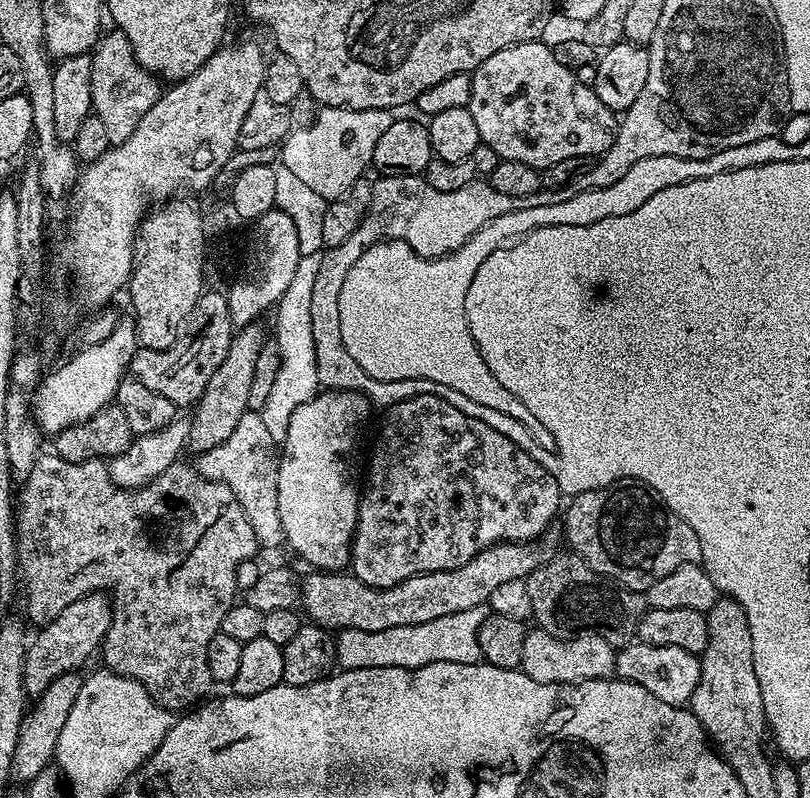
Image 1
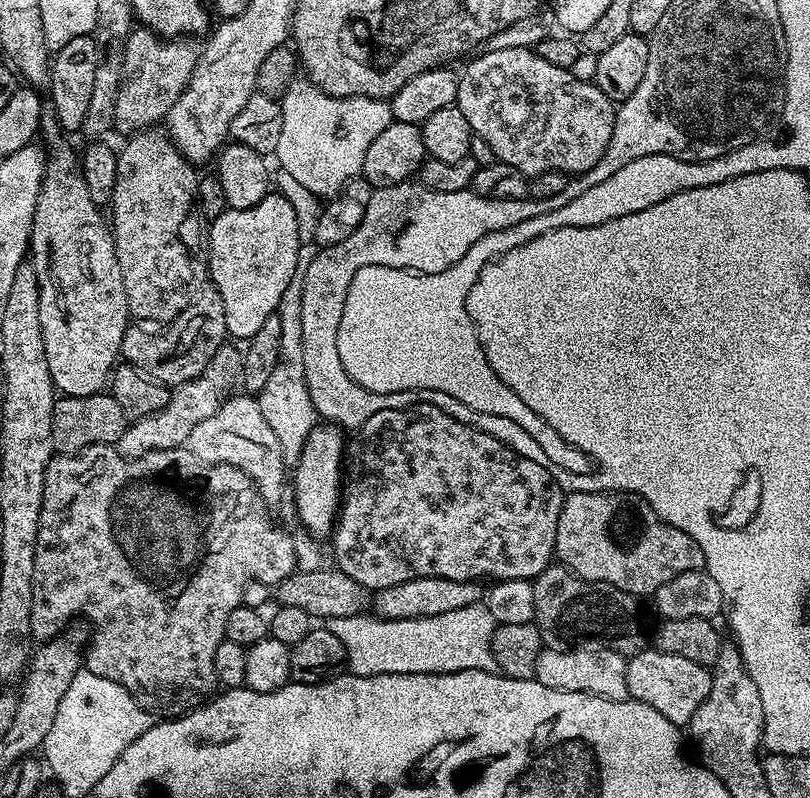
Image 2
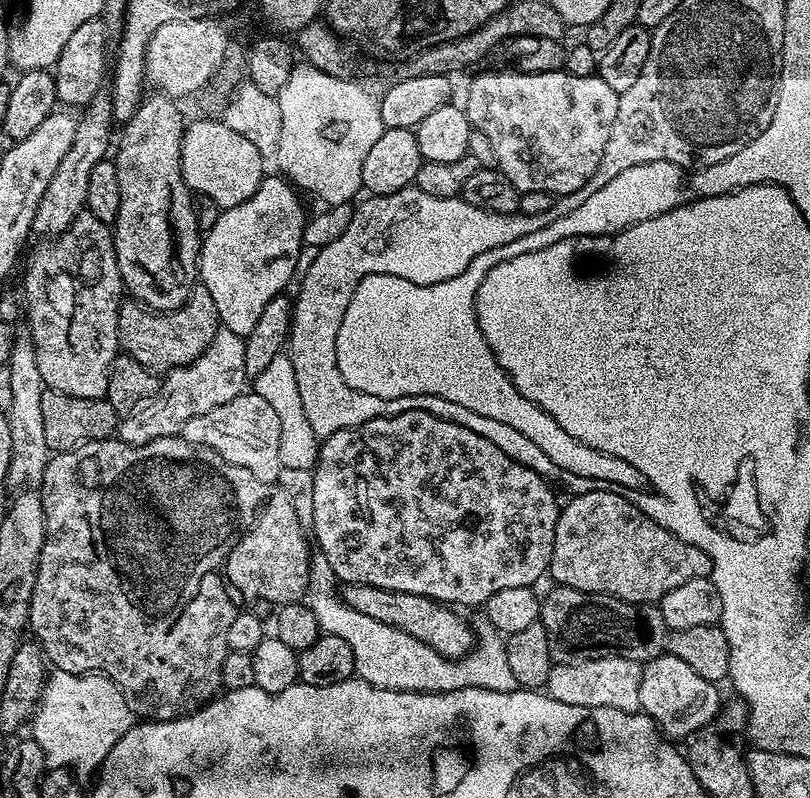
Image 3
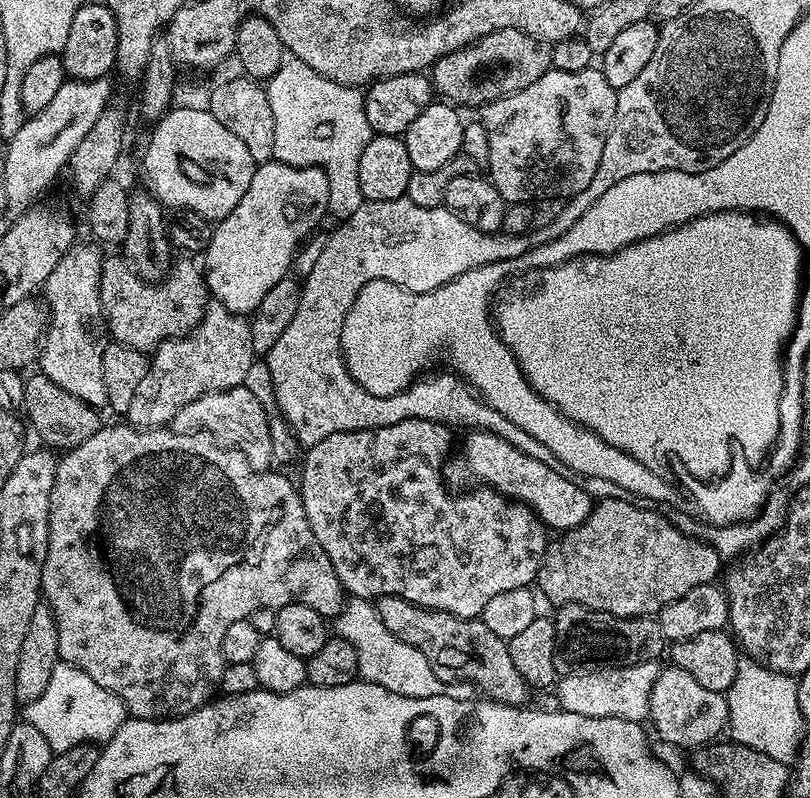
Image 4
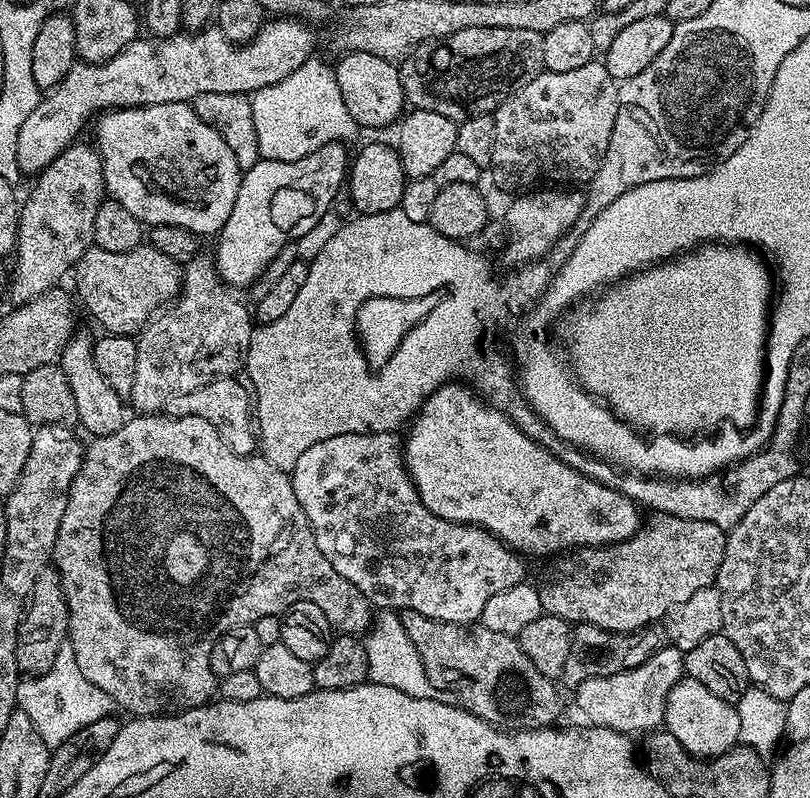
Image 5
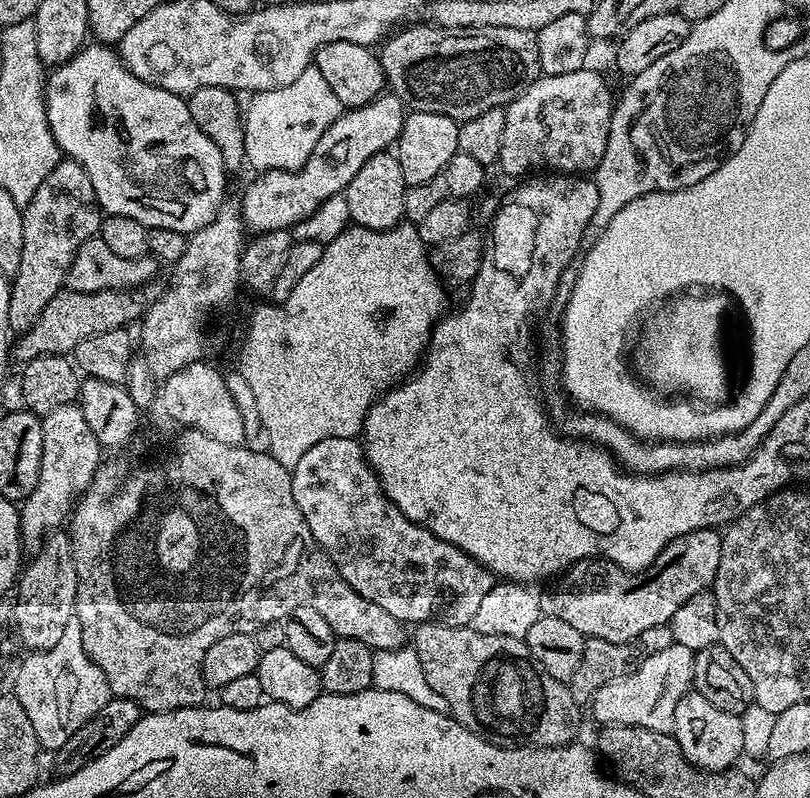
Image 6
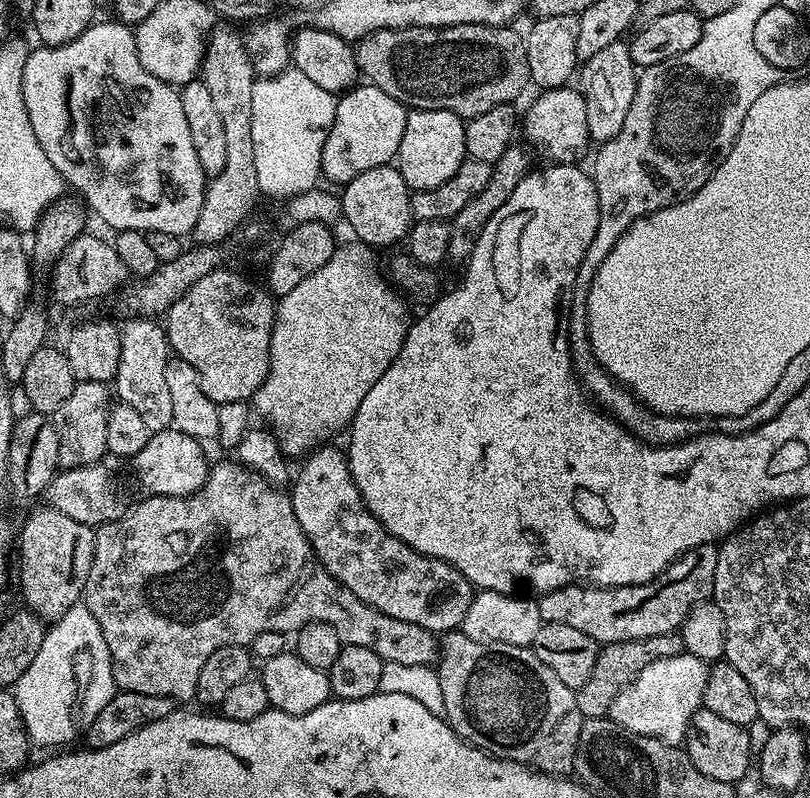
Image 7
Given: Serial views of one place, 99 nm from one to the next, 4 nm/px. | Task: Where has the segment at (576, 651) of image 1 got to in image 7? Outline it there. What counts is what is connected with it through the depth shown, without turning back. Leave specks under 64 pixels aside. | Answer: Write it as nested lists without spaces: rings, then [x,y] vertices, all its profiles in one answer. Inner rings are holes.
[[[686,651],[674,658],[658,658],[658,662],[650,662],[646,670],[639,672],[616,695],[608,716],[627,732],[653,736],[667,744],[683,745],[688,724],[704,703],[708,670],[709,665],[702,658],[694,658]]]

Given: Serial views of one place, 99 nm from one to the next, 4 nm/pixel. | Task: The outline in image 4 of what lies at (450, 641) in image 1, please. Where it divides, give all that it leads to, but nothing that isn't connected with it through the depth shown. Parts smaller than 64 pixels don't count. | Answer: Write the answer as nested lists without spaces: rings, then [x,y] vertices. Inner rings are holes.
[[[348,596],[344,601],[344,609],[334,617],[334,632],[339,639],[354,646],[354,654],[358,654],[359,679],[367,680],[374,686],[382,686],[382,690],[390,690],[406,698],[444,695],[455,700],[471,700],[477,695],[478,689],[471,682],[457,682],[446,687],[438,674],[434,674],[430,662],[426,662],[426,654],[422,654],[422,650],[402,642],[402,638],[394,638],[394,634],[386,630],[382,618],[378,618],[373,601],[363,600],[360,596]]]

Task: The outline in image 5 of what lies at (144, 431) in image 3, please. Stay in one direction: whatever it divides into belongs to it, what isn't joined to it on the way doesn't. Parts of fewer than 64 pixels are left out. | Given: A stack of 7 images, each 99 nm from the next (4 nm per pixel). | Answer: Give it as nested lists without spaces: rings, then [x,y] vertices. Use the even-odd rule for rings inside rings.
[[[197,254],[183,265],[179,299],[167,310],[153,316],[138,333],[136,340],[138,362],[134,362],[134,390],[130,397],[130,404],[136,407],[137,413],[159,413],[170,398],[186,394],[190,390],[198,390],[202,385],[209,384],[212,380],[219,380],[222,376],[235,377],[236,371],[239,368],[241,371],[245,367],[250,334],[254,327],[253,313],[249,305],[247,308],[236,297],[239,295],[234,294],[233,289],[221,280],[215,259],[211,255],[204,255]]]

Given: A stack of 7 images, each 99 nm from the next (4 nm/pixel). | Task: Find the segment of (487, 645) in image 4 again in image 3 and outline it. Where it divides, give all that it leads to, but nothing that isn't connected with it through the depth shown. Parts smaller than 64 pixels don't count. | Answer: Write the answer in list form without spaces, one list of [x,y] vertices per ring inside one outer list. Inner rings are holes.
[[[344,584],[342,588],[344,601],[348,606],[354,606],[358,614],[367,614],[370,618],[378,618],[378,622],[386,622],[426,642],[438,654],[447,656],[449,660],[458,660],[472,651],[474,647],[474,628],[467,624],[461,613],[455,607],[441,604],[438,600],[431,600],[422,594],[406,594],[398,590],[382,590],[378,586],[365,584]],[[457,612],[457,613],[456,613]]]

